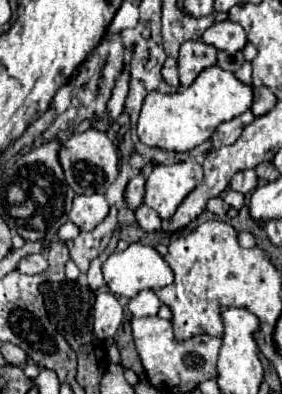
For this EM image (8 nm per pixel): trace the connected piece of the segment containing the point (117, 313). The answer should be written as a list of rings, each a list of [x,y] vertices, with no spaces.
[[[111,292],[99,294],[93,306],[93,316],[95,316],[95,336],[103,340],[105,344],[113,344],[113,336],[123,320],[123,306],[119,304],[117,296]]]

